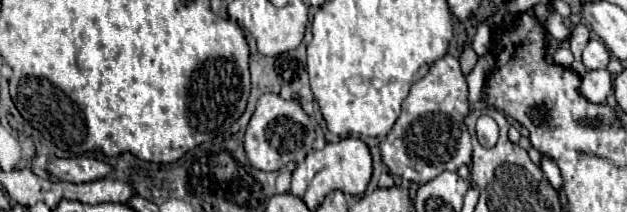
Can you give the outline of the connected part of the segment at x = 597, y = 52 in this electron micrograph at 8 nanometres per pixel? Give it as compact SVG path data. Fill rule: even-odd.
M589 40L589 44L583 50L583 64L587 70L597 70L597 68L607 68L609 62L609 52L601 40Z

